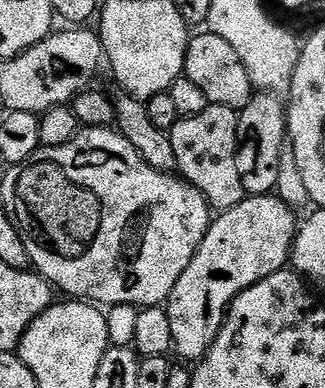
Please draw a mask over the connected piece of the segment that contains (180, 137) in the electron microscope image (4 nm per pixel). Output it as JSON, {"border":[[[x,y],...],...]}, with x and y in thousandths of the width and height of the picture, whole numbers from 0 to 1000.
{"border":[[[646,268],[625,294],[566,302],[520,338],[526,387],[545,420],[542,441],[588,482],[609,485],[631,503],[631,518],[668,541],[735,531],[735,521],[748,521],[760,503],[729,425],[732,296],[698,273]]]}

